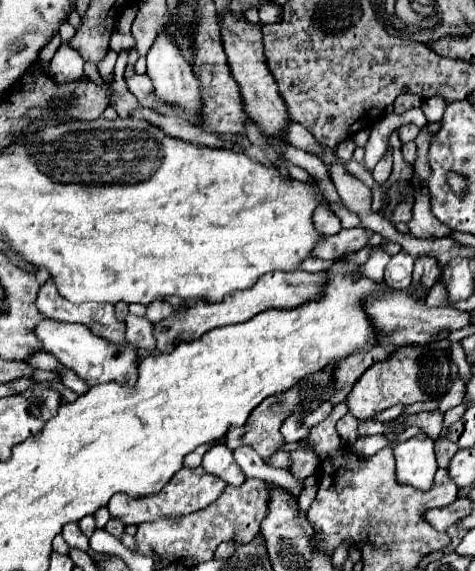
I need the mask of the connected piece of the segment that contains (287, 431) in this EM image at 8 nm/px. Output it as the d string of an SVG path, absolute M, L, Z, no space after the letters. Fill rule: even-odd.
M308 412L295 413L289 416L280 428L285 443L294 443L306 437L310 429L304 426L297 419L297 415L304 415Z

